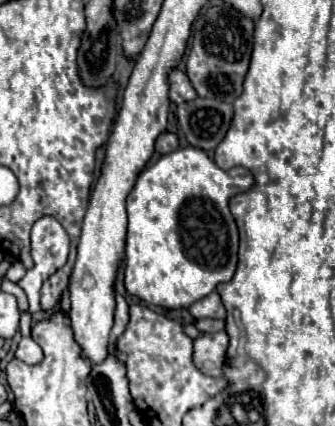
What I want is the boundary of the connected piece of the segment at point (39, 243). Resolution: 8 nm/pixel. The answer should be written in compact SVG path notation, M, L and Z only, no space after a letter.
M41 217L31 229L30 239L35 267L29 269L17 285L25 291L31 313L37 313L41 309L41 283L47 277L47 273L53 275L61 265L65 265L69 255L69 237L57 219Z

